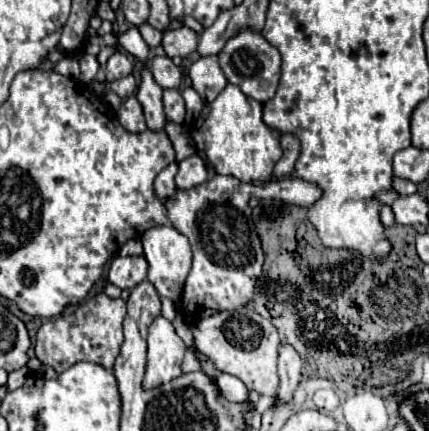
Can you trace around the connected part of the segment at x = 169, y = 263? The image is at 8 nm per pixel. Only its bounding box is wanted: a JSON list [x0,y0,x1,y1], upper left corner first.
[143,224,191,302]

